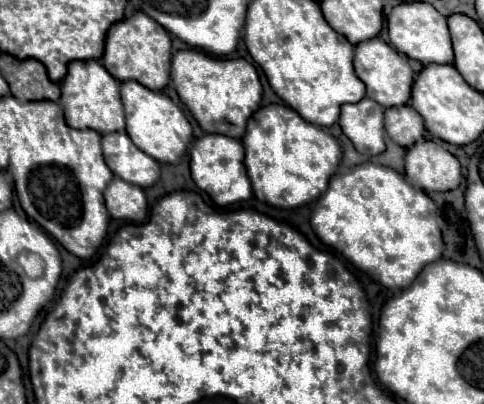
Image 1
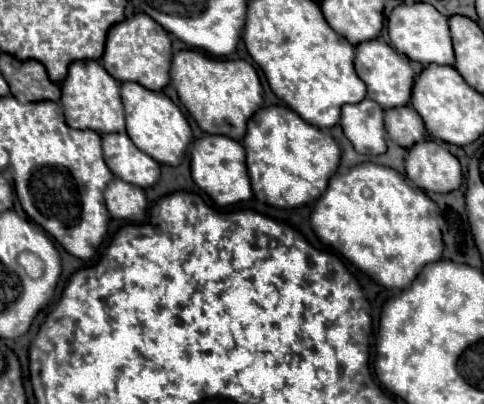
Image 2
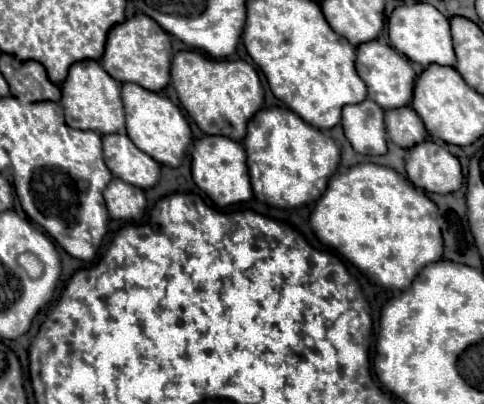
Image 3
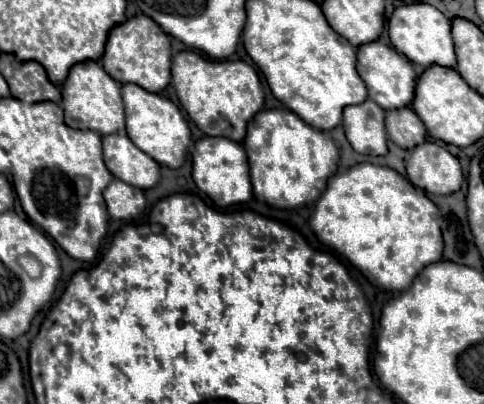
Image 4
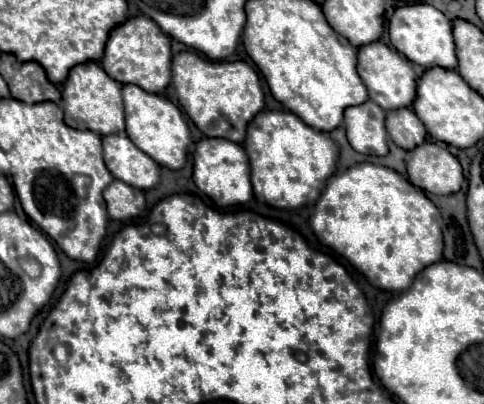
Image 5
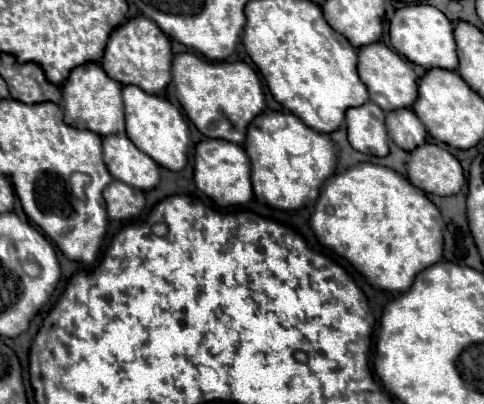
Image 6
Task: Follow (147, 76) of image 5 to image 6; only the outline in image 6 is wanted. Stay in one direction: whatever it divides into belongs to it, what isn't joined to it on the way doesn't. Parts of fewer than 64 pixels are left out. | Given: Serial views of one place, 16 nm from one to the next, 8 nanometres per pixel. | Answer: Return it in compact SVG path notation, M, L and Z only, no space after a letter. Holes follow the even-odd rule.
M136 16L116 28L106 44L104 58L102 58L104 72L120 84L136 84L144 88L148 94L160 94L170 82L170 64L172 64L172 50L170 38L156 28L156 22L148 20L146 16Z

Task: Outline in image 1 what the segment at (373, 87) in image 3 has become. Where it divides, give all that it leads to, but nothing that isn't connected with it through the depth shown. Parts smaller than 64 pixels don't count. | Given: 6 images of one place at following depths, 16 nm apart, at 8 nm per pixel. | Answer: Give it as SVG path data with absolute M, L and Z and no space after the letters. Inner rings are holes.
M372 38L372 40L356 44L356 48L354 48L354 70L356 70L356 76L366 86L366 96L376 100L380 106L390 108L396 104L406 104L410 100L414 72L408 64L408 58L402 56L400 52L396 52L384 40Z

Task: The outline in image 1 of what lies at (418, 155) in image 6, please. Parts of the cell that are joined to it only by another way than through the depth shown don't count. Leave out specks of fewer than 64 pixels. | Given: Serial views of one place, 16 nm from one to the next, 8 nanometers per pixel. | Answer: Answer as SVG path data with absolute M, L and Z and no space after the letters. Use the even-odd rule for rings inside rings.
M432 140L416 142L406 152L406 178L422 190L446 192L460 184L460 162Z

